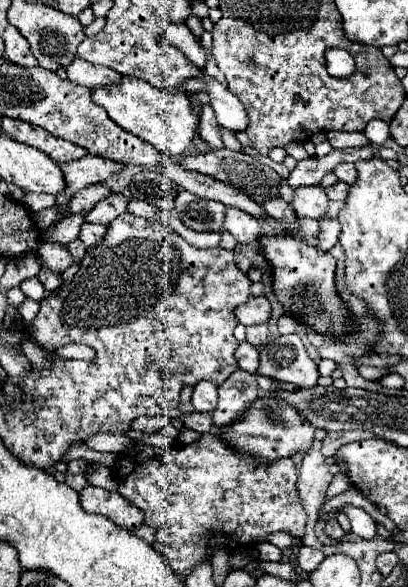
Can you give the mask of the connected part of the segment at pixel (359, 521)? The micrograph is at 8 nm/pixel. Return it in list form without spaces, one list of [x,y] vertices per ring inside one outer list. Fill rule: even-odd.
[[[344,506],[342,512],[350,518],[352,522],[352,532],[360,538],[368,538],[368,540],[374,540],[376,538],[376,524],[374,520],[360,508],[356,506]]]

